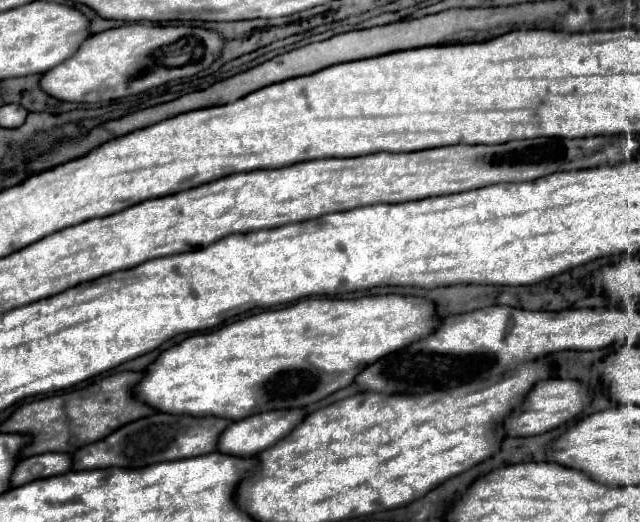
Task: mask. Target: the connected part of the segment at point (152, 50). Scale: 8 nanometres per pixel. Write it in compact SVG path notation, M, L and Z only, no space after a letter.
M128 24L90 36L70 60L46 72L40 86L46 94L68 102L116 100L146 92L178 78L190 78L220 56L226 40L220 32L202 26Z

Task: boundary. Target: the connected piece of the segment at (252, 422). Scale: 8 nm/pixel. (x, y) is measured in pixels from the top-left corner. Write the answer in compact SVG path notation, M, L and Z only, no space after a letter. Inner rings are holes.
M304 408L270 410L230 424L220 440L218 452L232 456L256 456L288 436L306 418Z

